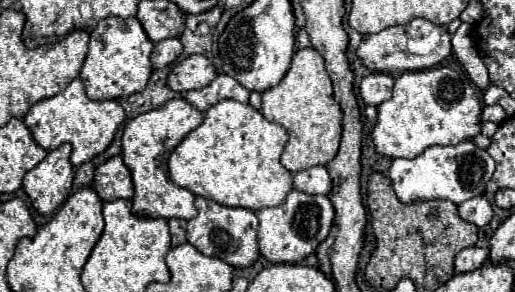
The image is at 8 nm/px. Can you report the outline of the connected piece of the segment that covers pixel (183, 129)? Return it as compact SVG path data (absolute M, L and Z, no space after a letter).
M183 97L167 101L163 107L139 113L133 117L123 131L123 163L131 171L135 195L131 199L133 213L139 217L161 217L161 219L191 219L197 209L193 205L195 195L187 189L177 187L165 167L165 157L181 143L181 139L203 121L203 113L189 105Z

